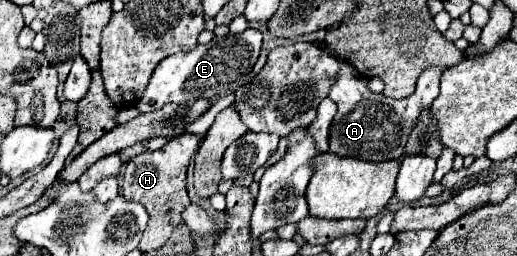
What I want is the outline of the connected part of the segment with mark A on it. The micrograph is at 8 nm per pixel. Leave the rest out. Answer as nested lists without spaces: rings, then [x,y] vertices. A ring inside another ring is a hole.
[[[316,42],[316,46],[324,48],[328,54],[338,58],[342,62],[340,72],[336,74],[336,80],[330,88],[328,98],[336,102],[338,110],[330,126],[330,136],[328,136],[328,152],[336,156],[348,156],[348,158],[360,158],[360,160],[398,160],[404,156],[404,144],[408,140],[408,134],[412,132],[414,120],[418,118],[420,110],[428,108],[434,102],[434,96],[438,96],[438,84],[446,68],[426,68],[416,84],[416,92],[408,98],[394,100],[394,98],[384,98],[384,94],[374,94],[368,90],[366,78],[358,74],[358,70],[342,56],[332,52],[332,48],[326,42]]]

